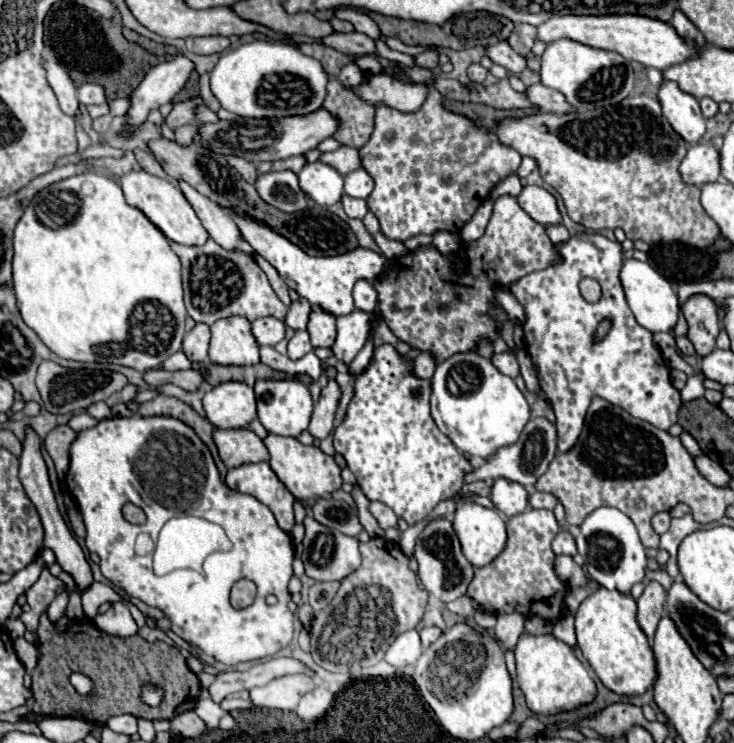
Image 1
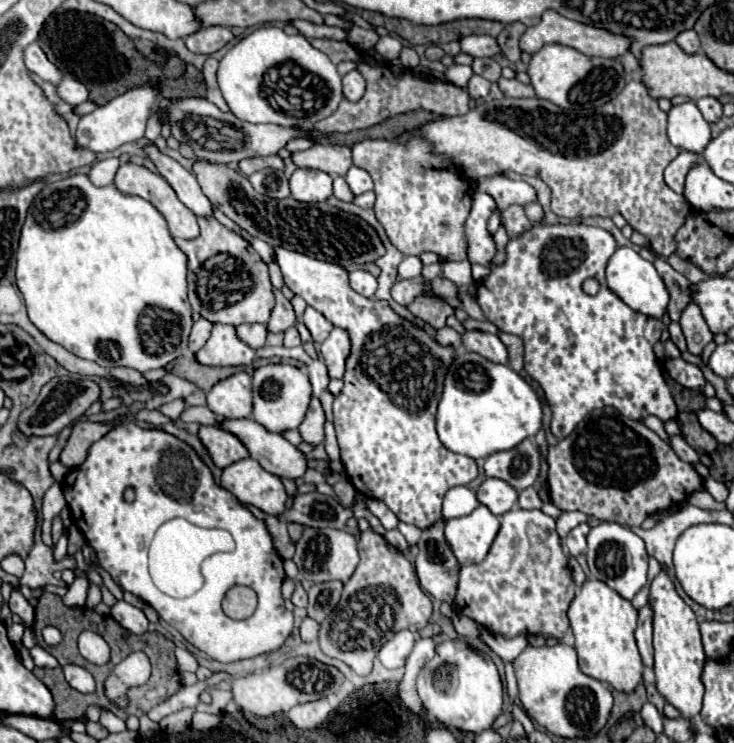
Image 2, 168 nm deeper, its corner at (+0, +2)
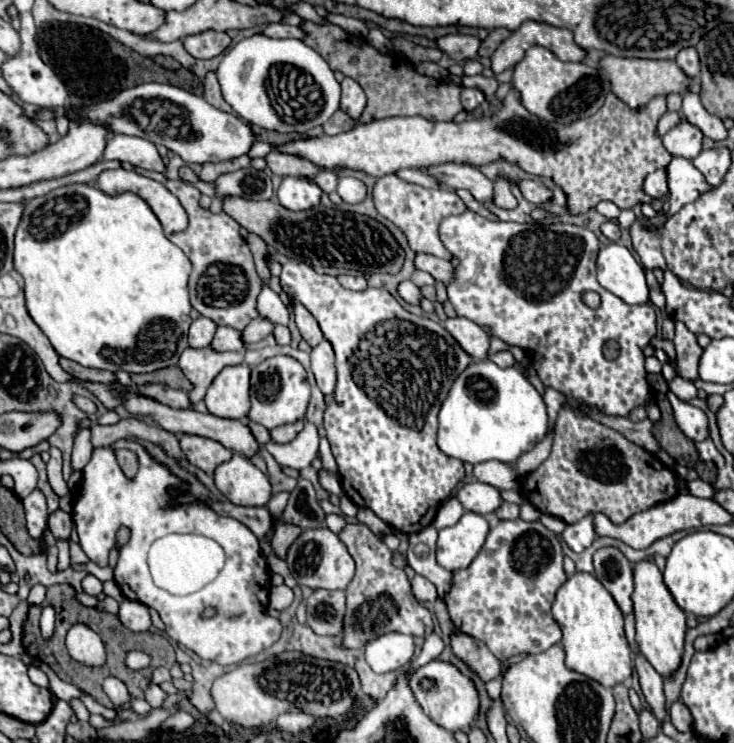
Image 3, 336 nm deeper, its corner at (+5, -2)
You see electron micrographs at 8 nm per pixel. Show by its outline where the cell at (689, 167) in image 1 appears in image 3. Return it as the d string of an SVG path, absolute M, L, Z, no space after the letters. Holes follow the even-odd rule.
M663 169L651 173L643 181L643 191L649 197L665 197L667 195L667 175Z

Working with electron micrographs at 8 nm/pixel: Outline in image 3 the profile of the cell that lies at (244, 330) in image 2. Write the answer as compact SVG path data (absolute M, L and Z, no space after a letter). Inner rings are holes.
M217 327L215 339L213 339L213 351L243 351L243 339L241 333L231 327Z

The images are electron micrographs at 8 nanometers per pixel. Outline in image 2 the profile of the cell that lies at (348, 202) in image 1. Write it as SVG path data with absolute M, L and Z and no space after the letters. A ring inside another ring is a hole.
M336 177L336 179L334 179L334 195L336 195L340 201L344 201L344 203L352 203L352 201L354 201L354 193L350 191L348 183L346 183L342 177Z

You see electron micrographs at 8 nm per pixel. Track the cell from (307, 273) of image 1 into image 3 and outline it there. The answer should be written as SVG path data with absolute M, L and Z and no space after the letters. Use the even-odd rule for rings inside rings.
M295 261L283 265L281 285L283 291L291 291L291 295L311 311L335 351L337 387L333 403L325 409L325 431L345 495L355 505L371 509L379 519L401 533L425 529L433 523L441 501L449 497L465 477L463 463L437 447L437 413L453 381L469 367L473 357L467 355L459 343L453 345L451 333L439 321L405 311L385 289L367 287L363 291L349 291L341 287L335 277L319 275L313 267L307 267L307 263ZM421 359L425 361L423 371L417 367Z

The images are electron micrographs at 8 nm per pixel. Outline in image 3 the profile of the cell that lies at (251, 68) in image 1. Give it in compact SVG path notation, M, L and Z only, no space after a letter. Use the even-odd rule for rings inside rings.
M253 35L225 51L217 69L225 101L245 121L279 133L305 135L323 125L337 109L341 87L327 61L301 39Z

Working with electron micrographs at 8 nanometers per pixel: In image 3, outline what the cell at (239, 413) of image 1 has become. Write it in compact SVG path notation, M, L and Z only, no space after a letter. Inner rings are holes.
M245 363L225 367L209 385L205 405L211 415L245 419L249 413L249 367Z

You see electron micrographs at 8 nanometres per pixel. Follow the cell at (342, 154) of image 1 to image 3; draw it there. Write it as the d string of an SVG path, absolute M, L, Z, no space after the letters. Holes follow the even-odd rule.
M271 151L265 155L267 167L279 175L279 177L313 177L315 171L321 171L319 167L315 167L313 163L307 163L307 159L299 159L295 155L287 155L287 153L279 153L279 151Z

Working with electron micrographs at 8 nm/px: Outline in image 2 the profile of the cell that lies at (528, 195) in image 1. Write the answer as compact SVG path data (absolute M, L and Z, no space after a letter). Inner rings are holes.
M492 175L488 179L478 181L478 191L486 191L494 197L496 209L490 216L487 229L494 236L500 226L500 212L508 205L528 205L536 203L536 189L526 181L512 181L504 175Z

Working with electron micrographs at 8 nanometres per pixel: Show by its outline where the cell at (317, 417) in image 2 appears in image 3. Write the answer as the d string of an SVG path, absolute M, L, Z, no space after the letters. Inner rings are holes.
M297 421L297 423L291 423L291 425L275 427L275 429L269 431L269 435L271 435L273 443L291 443L301 429L303 429L303 421Z

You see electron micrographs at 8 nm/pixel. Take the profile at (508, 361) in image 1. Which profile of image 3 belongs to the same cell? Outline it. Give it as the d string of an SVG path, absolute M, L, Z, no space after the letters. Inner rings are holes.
M447 317L443 325L473 359L487 359L489 337L477 323L465 317Z

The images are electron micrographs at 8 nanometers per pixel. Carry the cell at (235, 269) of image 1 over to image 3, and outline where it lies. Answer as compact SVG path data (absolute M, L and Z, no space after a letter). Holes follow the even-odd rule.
M167 181L165 187L181 201L183 209L189 215L189 227L185 231L169 235L169 239L183 249L183 253L193 263L189 277L189 295L191 305L203 317L209 317L217 325L227 325L237 331L243 331L247 323L259 317L255 309L257 295L261 291L261 279L255 271L253 255L239 235L239 223L227 213L211 213L209 209L199 207L201 193L183 181Z

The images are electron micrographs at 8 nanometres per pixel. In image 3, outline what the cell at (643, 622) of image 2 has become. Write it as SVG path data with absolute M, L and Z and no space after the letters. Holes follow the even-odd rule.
M641 653L635 655L635 669L639 673L641 691L645 695L645 701L651 707L651 711L653 711L655 719L659 721L659 725L663 725L663 721L667 717L665 693L663 693L663 677L647 663L647 659Z

